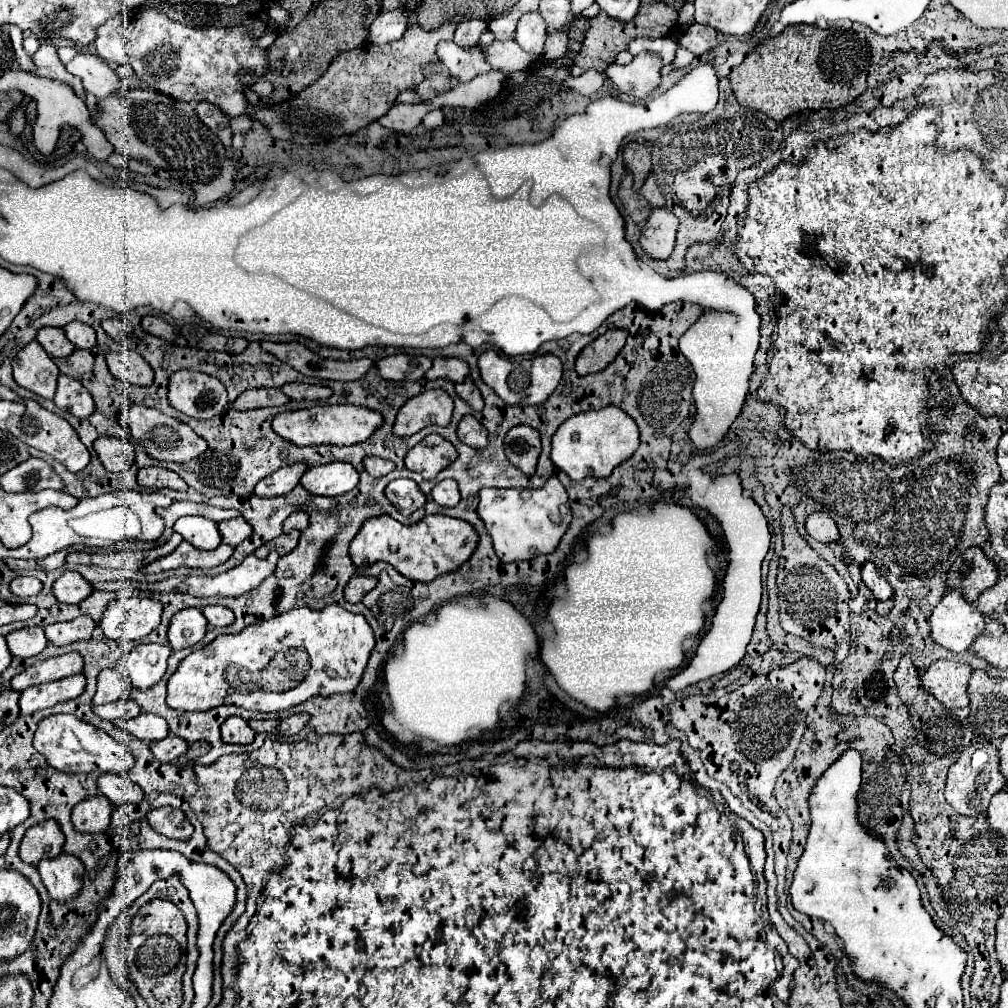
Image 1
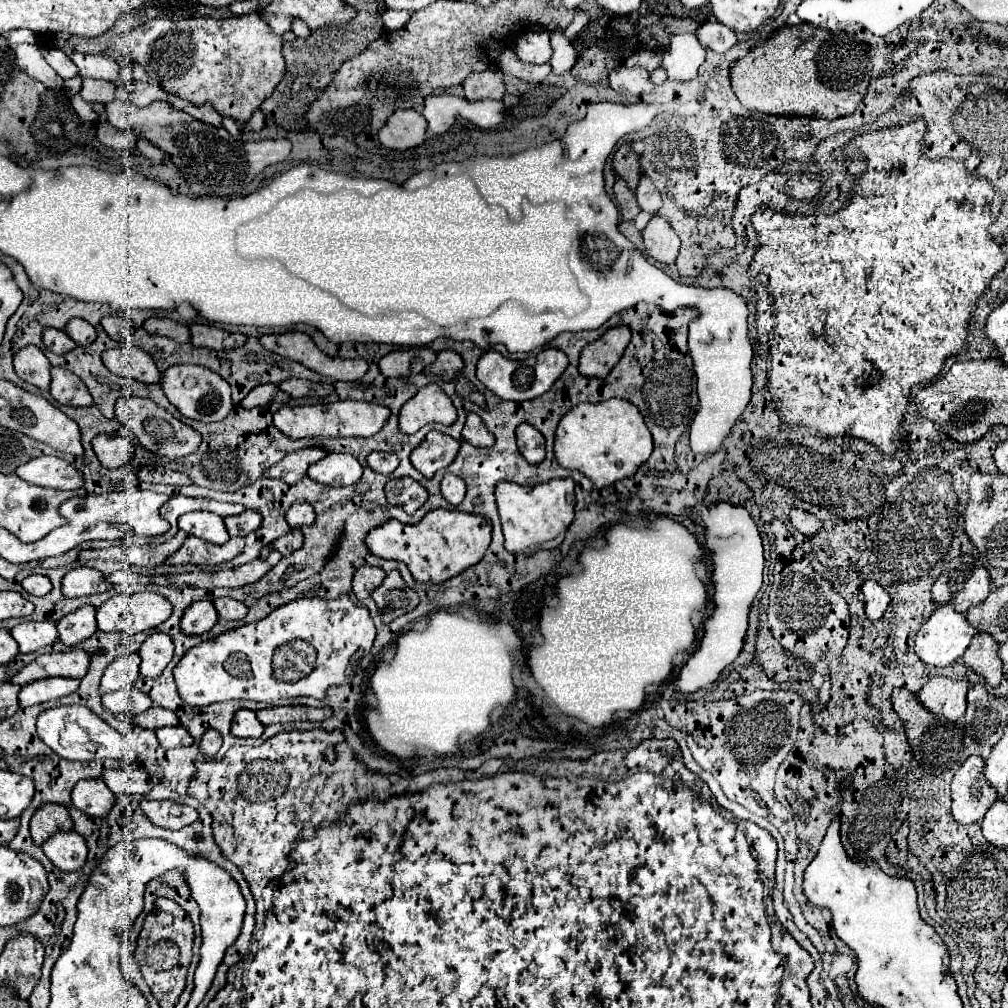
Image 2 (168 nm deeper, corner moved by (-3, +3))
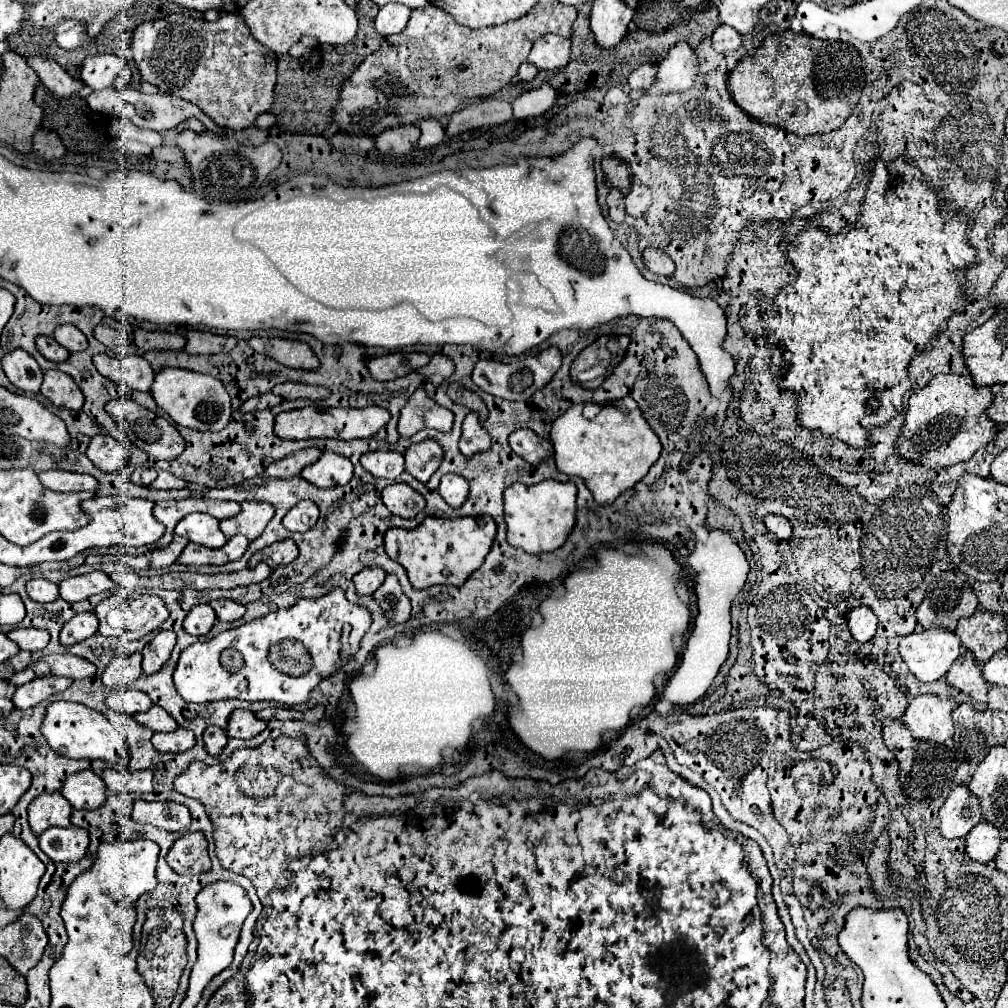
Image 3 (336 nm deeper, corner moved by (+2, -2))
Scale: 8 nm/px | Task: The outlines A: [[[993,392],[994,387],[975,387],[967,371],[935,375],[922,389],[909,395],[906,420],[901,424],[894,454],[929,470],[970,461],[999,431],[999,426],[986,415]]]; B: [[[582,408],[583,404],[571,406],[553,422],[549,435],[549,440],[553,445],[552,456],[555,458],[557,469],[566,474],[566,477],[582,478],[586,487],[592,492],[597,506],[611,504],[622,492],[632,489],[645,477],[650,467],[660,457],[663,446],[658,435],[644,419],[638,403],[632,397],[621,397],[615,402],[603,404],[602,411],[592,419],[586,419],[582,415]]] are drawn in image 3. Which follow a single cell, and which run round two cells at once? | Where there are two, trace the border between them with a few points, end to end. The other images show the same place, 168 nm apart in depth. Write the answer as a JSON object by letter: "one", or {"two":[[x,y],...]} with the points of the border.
{"A":"one","B":"one"}

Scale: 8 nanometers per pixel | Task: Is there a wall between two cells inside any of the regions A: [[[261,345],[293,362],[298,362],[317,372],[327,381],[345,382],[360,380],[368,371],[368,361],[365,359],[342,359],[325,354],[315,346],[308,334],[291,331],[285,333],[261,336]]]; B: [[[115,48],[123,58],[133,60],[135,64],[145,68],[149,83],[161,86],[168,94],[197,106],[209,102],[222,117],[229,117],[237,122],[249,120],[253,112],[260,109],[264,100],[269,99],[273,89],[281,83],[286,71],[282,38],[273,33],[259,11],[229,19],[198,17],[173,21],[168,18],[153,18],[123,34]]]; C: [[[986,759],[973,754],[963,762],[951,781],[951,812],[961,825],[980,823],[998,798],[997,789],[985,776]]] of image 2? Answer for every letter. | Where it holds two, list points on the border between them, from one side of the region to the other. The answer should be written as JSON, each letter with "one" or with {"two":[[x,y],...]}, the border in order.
{"A":"one","B":"one","C":"one"}

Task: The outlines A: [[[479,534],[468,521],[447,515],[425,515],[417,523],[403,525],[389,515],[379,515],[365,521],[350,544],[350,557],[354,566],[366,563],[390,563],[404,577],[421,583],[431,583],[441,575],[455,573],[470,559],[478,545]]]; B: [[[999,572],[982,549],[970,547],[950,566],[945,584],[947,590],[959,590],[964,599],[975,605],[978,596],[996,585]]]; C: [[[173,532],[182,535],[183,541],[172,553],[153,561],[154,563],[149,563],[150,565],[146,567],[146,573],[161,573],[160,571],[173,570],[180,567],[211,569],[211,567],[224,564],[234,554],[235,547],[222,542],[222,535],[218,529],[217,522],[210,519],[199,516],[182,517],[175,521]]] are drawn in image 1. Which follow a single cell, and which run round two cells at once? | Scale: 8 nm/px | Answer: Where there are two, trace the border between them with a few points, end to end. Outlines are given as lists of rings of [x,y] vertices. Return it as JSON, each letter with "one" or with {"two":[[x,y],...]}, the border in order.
{"A":"one","B":"one","C":{"two":[[183,540],[185,539],[198,548],[203,549],[211,549],[222,543]]}}

